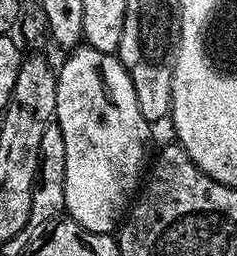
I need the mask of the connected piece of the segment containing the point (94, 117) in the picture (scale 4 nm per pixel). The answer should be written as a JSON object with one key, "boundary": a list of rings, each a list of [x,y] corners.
{"boundary":[[[83,43],[70,50],[66,57],[68,58],[62,63],[61,67],[58,66],[56,72],[56,109],[54,114],[55,123],[61,127],[61,133],[65,140],[66,203],[64,208],[66,214],[72,217],[75,222],[85,227],[86,230],[93,231],[94,233],[111,233],[122,220],[136,191],[140,188],[147,163],[145,155],[147,153],[147,143],[149,141],[149,129],[151,129],[151,123],[141,115],[140,108],[137,104],[136,91],[133,88],[133,81],[129,78],[128,72],[125,71],[124,65],[120,63],[116,54],[97,51],[96,48],[89,48],[87,44]]]}

